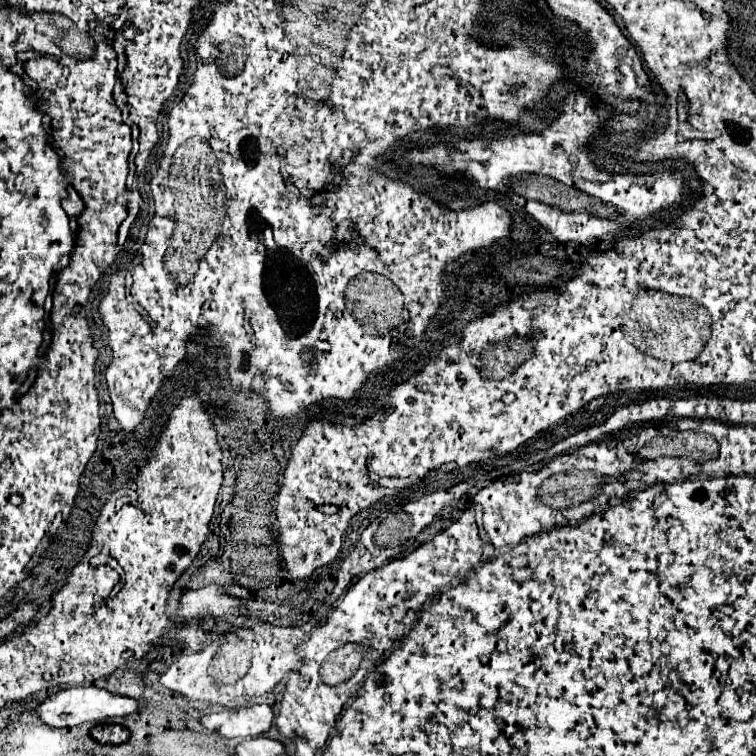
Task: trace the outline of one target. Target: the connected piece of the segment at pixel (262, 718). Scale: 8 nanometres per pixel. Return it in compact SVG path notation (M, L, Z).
M267 704L239 708L239 710L223 710L217 714L207 714L201 718L201 726L209 732L219 732L223 738L237 736L259 736L271 728L273 712Z

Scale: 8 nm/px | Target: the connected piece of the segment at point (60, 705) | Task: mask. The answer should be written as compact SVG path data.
M87 686L87 688L67 688L67 690L59 690L57 694L49 696L45 702L41 702L35 708L35 714L39 716L39 720L47 726L55 726L55 728L63 728L63 726L79 726L83 722L89 720L105 720L105 718L113 718L113 716L125 716L125 714L133 714L139 710L139 702L133 698L125 698L125 696L115 696L109 694L107 690L95 688L95 686Z

